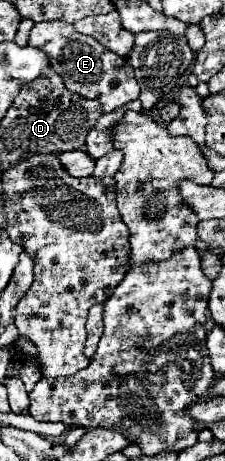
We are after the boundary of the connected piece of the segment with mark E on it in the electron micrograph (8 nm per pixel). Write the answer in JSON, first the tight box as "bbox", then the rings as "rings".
{"bbox":[27,21,139,113],"rings":[[[65,21],[35,23],[27,43],[49,55],[53,71],[61,75],[69,91],[75,91],[75,95],[83,95],[87,99],[99,99],[101,109],[105,113],[111,113],[127,105],[129,101],[139,99],[139,83],[133,75],[133,67],[129,67],[129,59],[119,57],[113,51],[107,51],[93,37],[77,33],[73,25]]]}

